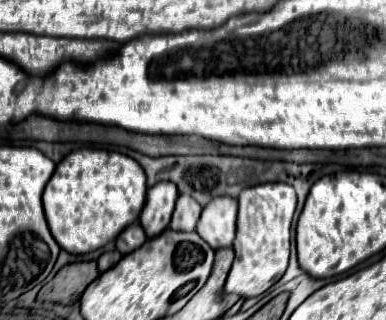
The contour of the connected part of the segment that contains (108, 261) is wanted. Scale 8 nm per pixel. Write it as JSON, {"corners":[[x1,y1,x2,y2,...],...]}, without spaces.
{"corners":[[113,250,113,252,103,252,103,254,99,256,99,260,97,260,97,264,99,264,99,272,109,270,109,268,115,266,119,260,121,260,121,254,119,254,117,250]]}

